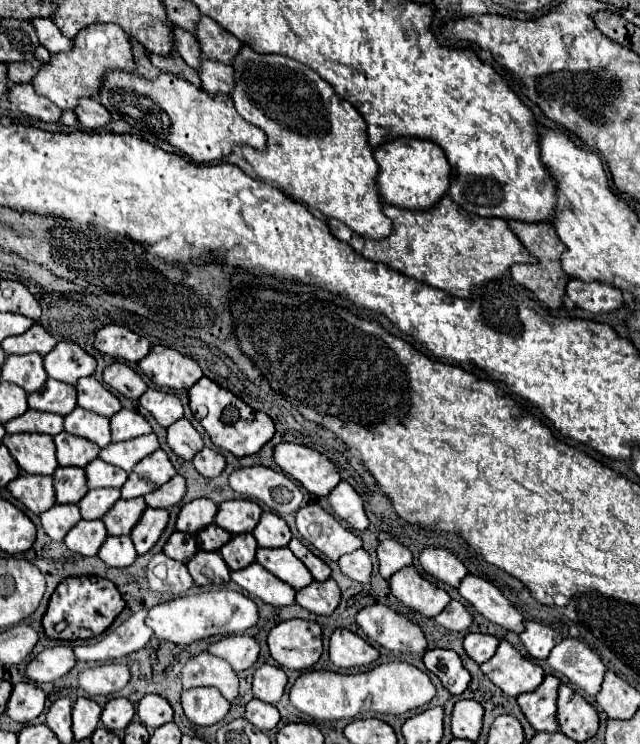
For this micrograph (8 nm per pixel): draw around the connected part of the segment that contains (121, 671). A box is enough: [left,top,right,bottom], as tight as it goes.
[79,664,131,696]

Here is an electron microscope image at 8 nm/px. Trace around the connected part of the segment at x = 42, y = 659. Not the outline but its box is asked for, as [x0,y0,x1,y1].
[27,646,75,682]

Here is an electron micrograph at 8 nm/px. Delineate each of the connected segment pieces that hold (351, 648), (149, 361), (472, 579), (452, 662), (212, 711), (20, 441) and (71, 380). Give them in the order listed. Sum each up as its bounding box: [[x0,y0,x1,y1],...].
[[329,628,379,668],[139,346,203,390],[459,574,525,634],[423,650,471,694],[181,688,229,726],[3,434,57,474],[43,342,97,386]]

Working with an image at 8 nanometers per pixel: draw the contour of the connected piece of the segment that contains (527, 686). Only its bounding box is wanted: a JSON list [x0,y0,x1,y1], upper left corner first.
[481,640,545,696]

